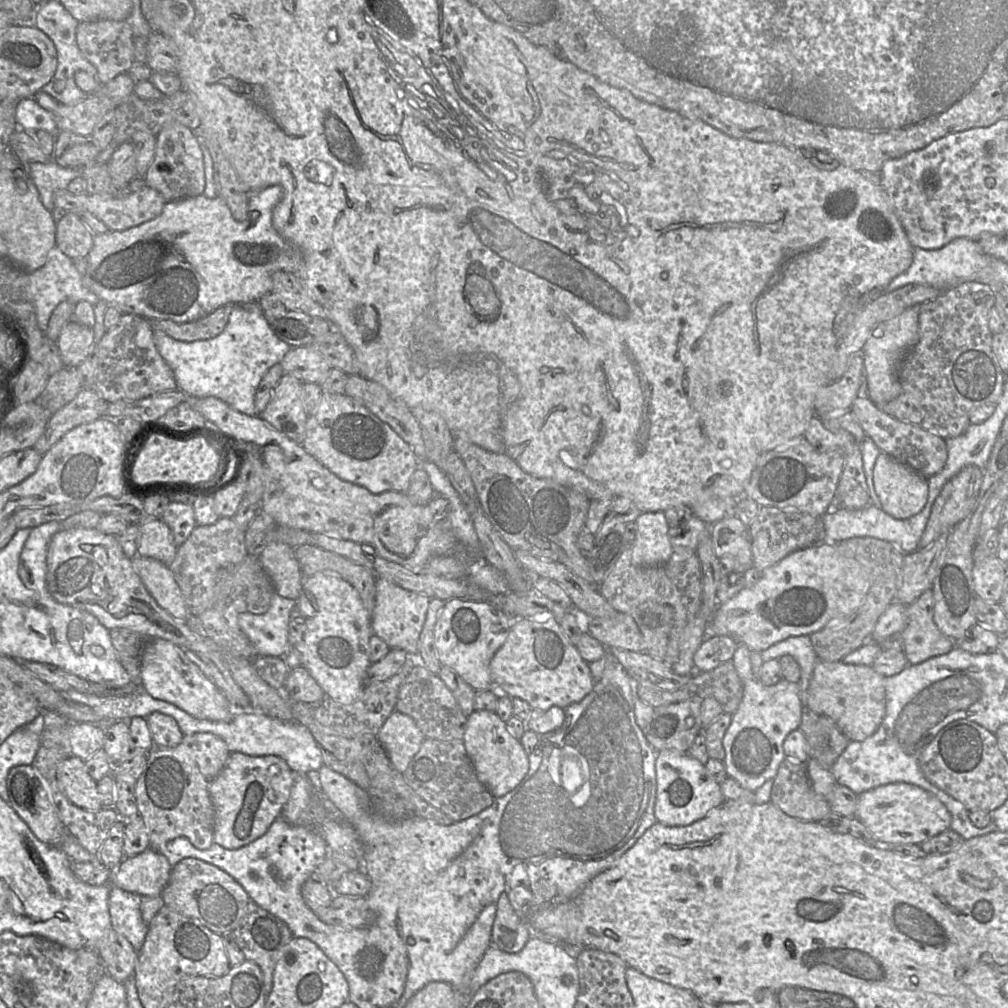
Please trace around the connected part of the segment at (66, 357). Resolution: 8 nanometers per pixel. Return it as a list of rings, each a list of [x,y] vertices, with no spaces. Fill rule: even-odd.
[[[68,322],[59,334],[57,345],[65,367],[77,367],[95,350],[92,327]]]

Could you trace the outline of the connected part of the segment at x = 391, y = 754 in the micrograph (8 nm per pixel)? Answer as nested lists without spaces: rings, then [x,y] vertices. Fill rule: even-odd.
[[[393,711],[376,735],[391,764],[401,774],[419,751],[423,733],[408,715]]]

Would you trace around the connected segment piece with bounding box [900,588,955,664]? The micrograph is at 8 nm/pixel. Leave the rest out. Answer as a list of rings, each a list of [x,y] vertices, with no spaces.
[[[929,588],[906,609],[900,640],[909,664],[919,664],[931,657],[946,654],[955,646],[955,641],[938,629],[933,616],[934,598]]]

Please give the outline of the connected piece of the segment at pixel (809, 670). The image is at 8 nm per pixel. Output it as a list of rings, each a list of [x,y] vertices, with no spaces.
[[[809,635],[793,636],[780,641],[761,652],[762,659],[779,659],[783,655],[792,656],[801,669],[799,698],[802,706],[807,705],[810,679],[816,665],[820,662]]]

